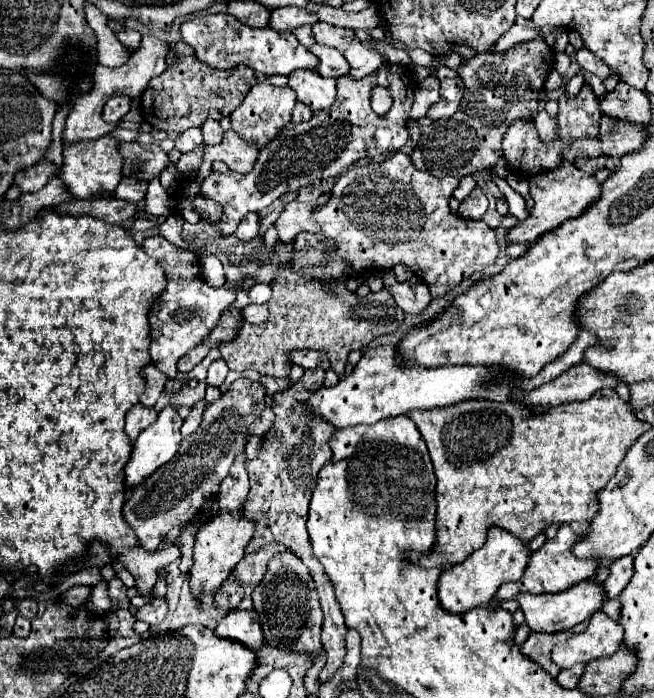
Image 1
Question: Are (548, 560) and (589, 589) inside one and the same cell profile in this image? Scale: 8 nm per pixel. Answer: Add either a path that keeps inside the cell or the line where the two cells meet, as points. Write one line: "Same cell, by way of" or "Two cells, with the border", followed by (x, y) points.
Two cells, with the border (515, 598), (523, 593), (555, 594), (567, 591), (574, 584), (594, 577)

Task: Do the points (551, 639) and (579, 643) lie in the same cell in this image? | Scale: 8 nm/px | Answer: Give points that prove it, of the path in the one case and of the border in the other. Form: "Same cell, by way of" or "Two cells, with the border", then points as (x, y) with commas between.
Two cells, with the border (561, 669), (552, 660), (554, 646), (565, 642), (574, 634), (583, 632), (588, 624)

